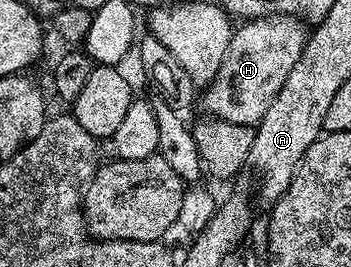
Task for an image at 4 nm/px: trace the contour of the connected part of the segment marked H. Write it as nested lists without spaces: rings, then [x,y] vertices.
[[[270,17],[252,18],[234,27],[231,43],[221,60],[215,78],[202,91],[203,106],[212,118],[220,118],[229,124],[241,124],[252,128],[259,125],[265,112],[276,105],[277,99],[283,93],[285,76],[289,76],[289,68],[293,61],[293,50],[287,42],[271,42]]]

